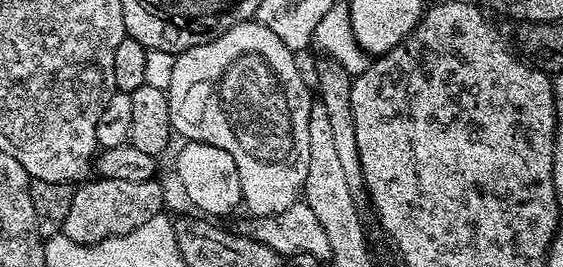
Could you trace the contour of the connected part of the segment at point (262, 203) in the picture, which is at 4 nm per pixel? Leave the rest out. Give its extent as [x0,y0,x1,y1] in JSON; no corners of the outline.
[168,21,314,216]

